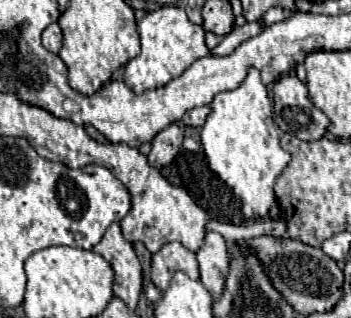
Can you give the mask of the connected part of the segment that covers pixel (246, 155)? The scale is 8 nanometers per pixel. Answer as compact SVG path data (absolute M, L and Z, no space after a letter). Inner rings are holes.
M256 69L248 71L246 81L242 83L242 87L234 89L234 91L224 91L218 93L212 103L212 113L208 115L200 137L202 137L202 147L206 153L206 159L210 163L210 169L232 189L232 193L240 199L242 203L242 215L246 219L258 219L258 217L266 217L268 211L276 205L276 195L274 195L274 183L276 179L284 173L284 169L290 163L290 155L280 147L280 129L278 125L272 121L272 103L268 99L268 91L260 81L260 75Z

